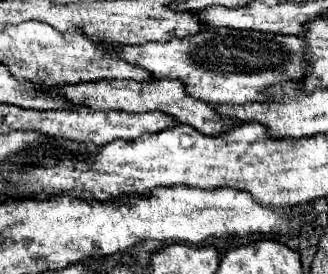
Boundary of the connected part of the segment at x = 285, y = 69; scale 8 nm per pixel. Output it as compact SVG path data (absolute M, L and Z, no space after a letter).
M204 29L192 37L174 37L168 43L116 45L112 51L142 69L154 79L178 79L190 97L210 105L268 101L264 89L304 77L304 41L294 35L272 35L236 29Z

